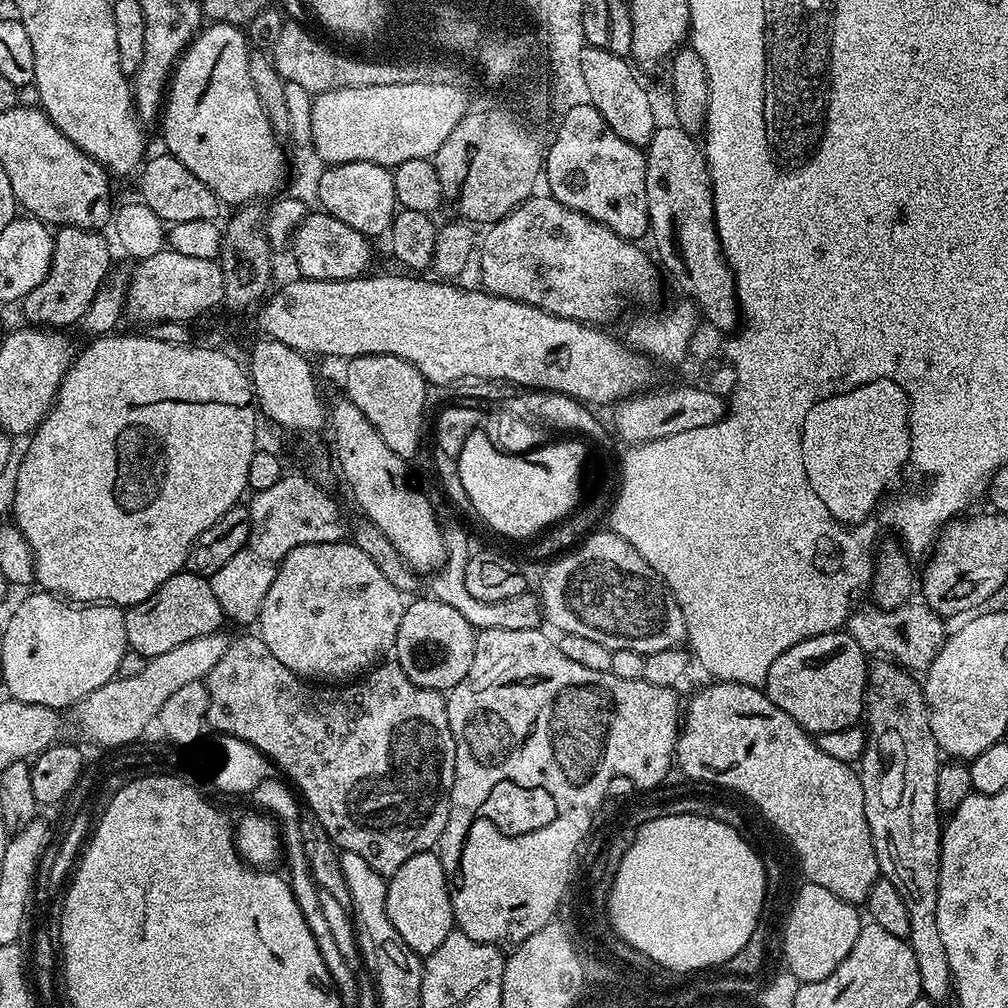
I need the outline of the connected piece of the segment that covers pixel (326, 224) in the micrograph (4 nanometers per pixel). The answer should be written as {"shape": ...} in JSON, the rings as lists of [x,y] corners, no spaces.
{"shape":[[[323,210],[305,215],[290,237],[296,268],[306,280],[355,280],[369,271],[373,241]]]}

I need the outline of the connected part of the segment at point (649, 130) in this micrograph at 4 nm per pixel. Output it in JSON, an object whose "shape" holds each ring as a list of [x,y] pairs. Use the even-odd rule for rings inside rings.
{"shape":[[[588,46],[581,54],[581,70],[591,93],[590,104],[598,110],[598,114],[602,114],[606,126],[610,126],[610,130],[614,130],[618,138],[630,142],[634,147],[647,149],[654,138],[658,121],[656,112],[652,109],[652,100],[636,77],[637,69],[623,56]]]}

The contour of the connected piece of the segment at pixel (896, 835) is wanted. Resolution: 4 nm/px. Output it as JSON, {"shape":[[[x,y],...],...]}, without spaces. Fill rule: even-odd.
{"shape":[[[876,662],[866,672],[866,739],[864,752],[858,761],[858,775],[864,791],[866,822],[870,826],[872,845],[878,858],[880,876],[898,886],[902,902],[906,902],[906,914],[910,914],[910,934],[908,943],[912,945],[918,974],[920,990],[930,1000],[943,1002],[954,992],[954,981],[946,946],[942,946],[942,934],[938,930],[938,902],[940,891],[940,834],[942,813],[936,801],[938,790],[938,770],[942,763],[942,753],[934,742],[930,730],[928,703],[924,700],[921,681],[907,668],[895,662]]]}

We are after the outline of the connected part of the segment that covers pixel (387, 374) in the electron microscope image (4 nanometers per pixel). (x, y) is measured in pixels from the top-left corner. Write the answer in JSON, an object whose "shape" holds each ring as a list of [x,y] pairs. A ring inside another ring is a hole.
{"shape":[[[354,356],[347,361],[347,364],[348,373],[344,376],[344,384],[348,387],[347,399],[352,400],[354,406],[358,406],[358,410],[362,410],[362,414],[366,414],[370,426],[374,426],[374,430],[378,430],[378,434],[382,434],[382,442],[386,442],[386,446],[390,446],[390,450],[394,450],[394,454],[398,454],[405,462],[411,461],[411,456],[420,448],[420,435],[424,432],[424,388],[426,389],[424,375],[410,362],[397,356]]]}

